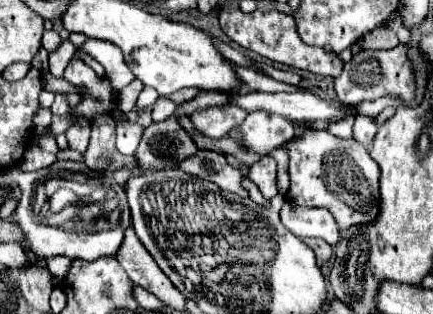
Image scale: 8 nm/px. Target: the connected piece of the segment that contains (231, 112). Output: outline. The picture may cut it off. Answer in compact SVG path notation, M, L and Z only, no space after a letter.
M223 104L223 106L213 106L213 108L203 108L197 110L189 116L193 122L195 130L201 136L207 138L223 138L231 128L239 126L245 120L247 112L243 108L237 108L235 104Z

